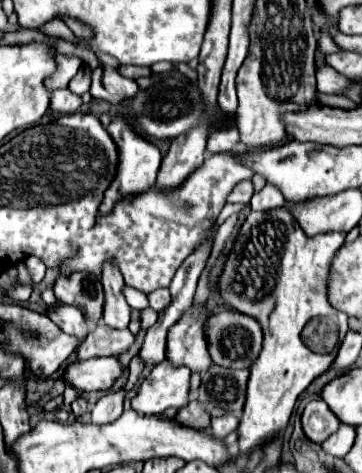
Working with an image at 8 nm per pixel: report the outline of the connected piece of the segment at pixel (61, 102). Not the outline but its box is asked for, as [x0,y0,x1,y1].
[50,89,82,113]

